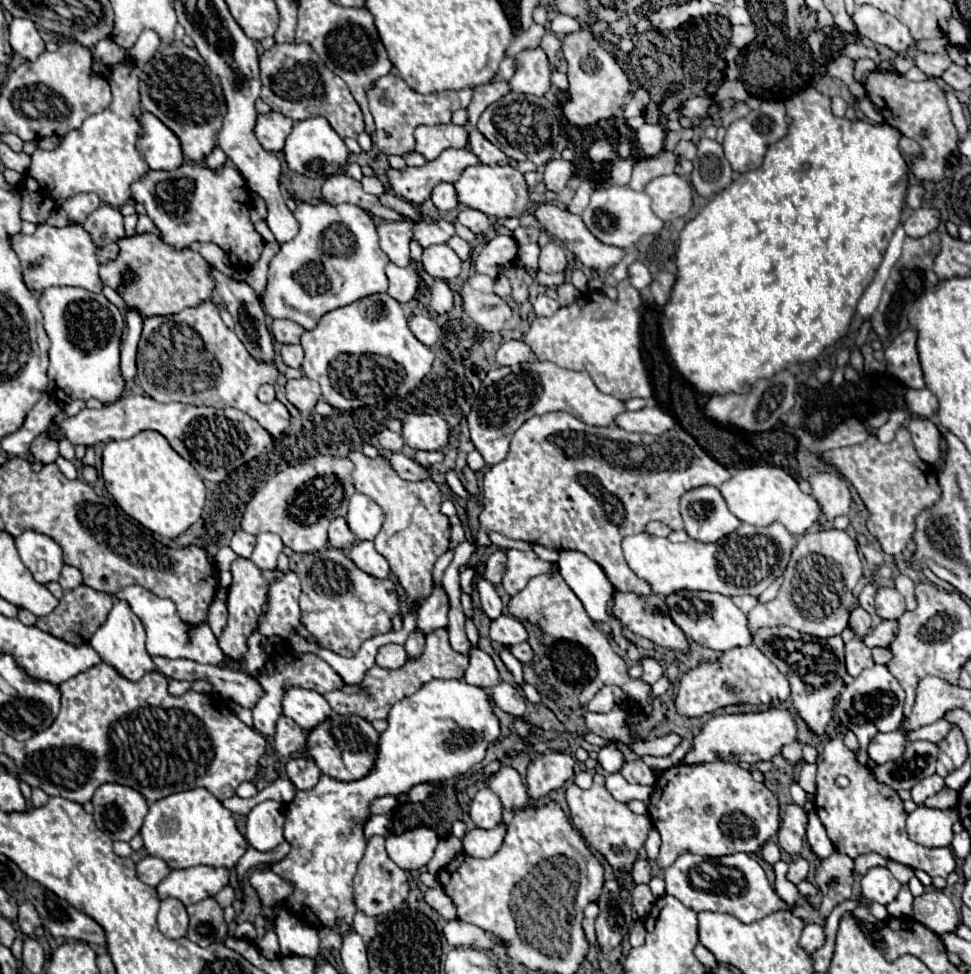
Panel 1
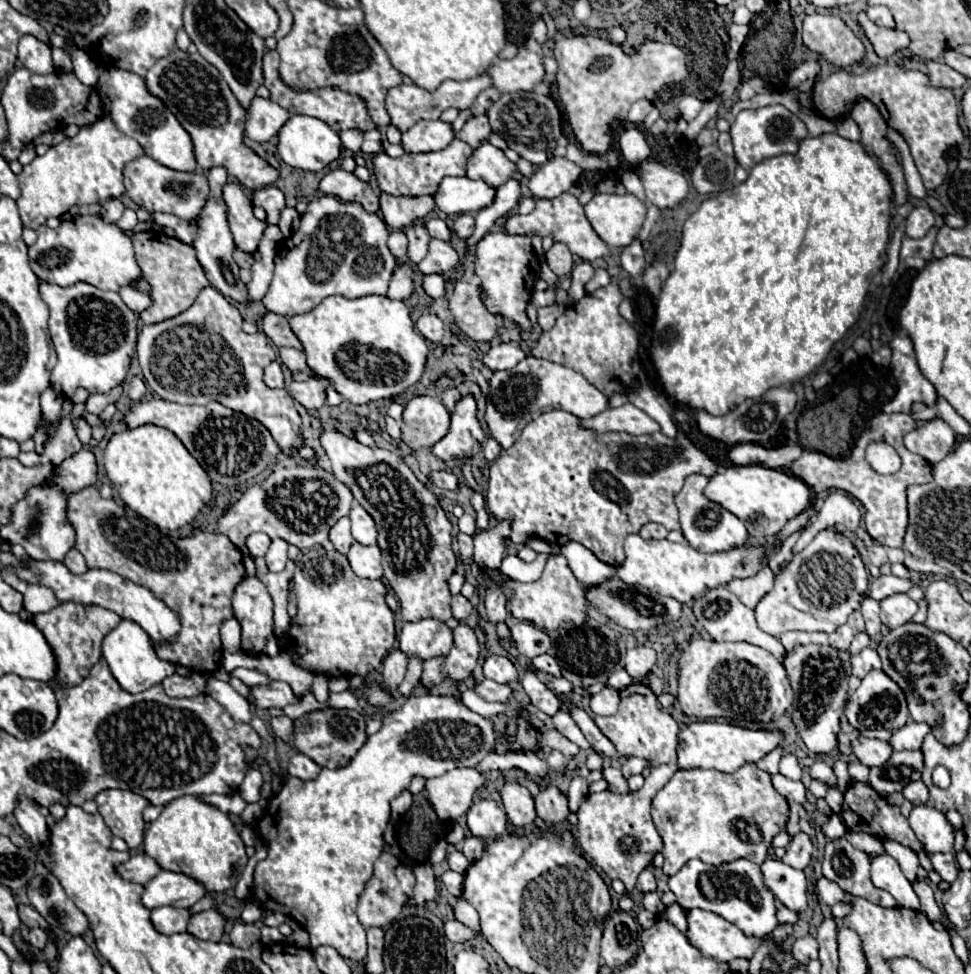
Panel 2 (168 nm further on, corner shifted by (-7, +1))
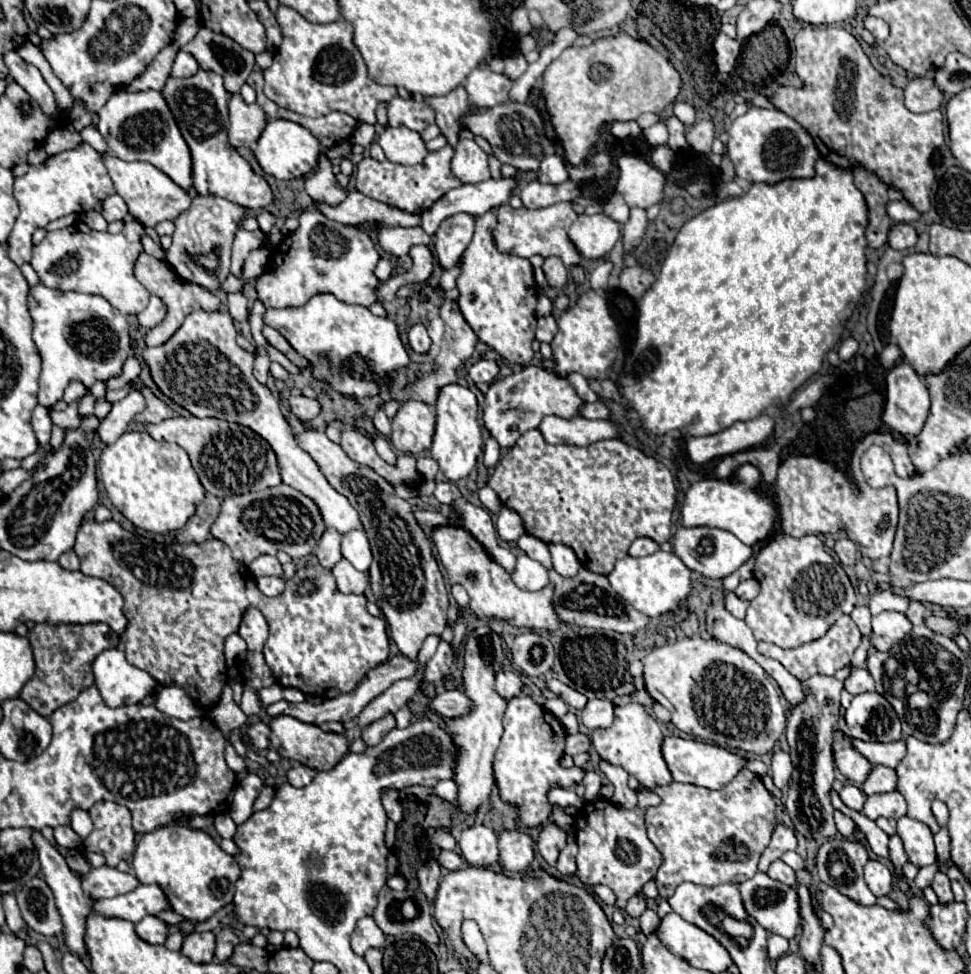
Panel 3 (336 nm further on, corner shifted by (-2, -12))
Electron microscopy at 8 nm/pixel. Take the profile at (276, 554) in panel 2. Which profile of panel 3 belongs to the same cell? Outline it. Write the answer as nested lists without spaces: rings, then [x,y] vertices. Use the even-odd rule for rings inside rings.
[[[259,577],[257,579],[257,587],[263,595],[267,597],[275,597],[285,589],[285,581],[281,577]]]

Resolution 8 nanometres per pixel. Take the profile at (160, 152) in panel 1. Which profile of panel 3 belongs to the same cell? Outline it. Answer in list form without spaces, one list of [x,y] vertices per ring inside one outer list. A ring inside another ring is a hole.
[[[115,91],[111,99],[97,111],[97,129],[109,145],[109,151],[123,161],[147,161],[171,177],[181,189],[191,187],[191,155],[181,137],[171,111],[159,91]]]

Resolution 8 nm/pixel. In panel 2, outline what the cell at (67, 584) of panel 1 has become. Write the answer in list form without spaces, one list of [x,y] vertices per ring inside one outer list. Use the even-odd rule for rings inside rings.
[[[72,548],[72,550],[66,554],[64,564],[66,564],[68,570],[72,570],[74,574],[82,574],[84,570],[88,570],[88,568],[86,568],[86,562],[84,562],[84,556],[82,556],[76,548]]]

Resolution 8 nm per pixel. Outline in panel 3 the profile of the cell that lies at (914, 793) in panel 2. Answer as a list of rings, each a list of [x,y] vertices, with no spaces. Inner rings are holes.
[[[899,791],[893,793],[881,793],[881,795],[871,795],[865,801],[863,813],[869,819],[877,819],[877,817],[893,817],[899,819],[907,813],[907,801],[903,799],[903,795],[899,795]]]

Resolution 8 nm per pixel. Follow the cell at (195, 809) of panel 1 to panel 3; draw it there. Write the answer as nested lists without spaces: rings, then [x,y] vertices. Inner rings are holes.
[[[183,823],[163,825],[145,833],[133,853],[133,869],[141,883],[157,883],[163,889],[175,913],[197,923],[207,921],[215,911],[233,901],[239,879],[235,857],[227,855],[209,833]]]

